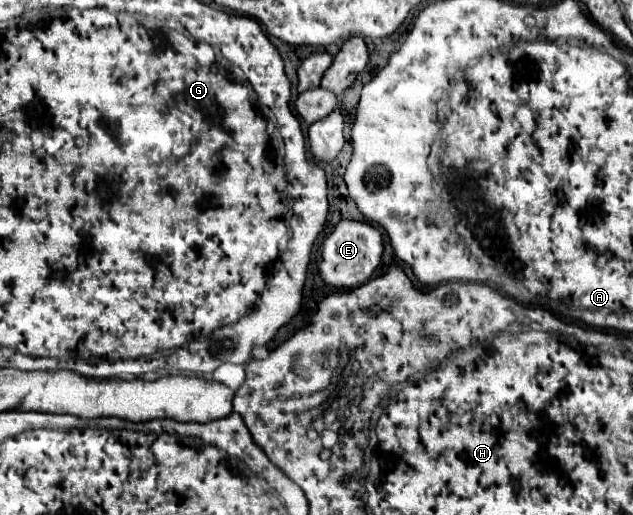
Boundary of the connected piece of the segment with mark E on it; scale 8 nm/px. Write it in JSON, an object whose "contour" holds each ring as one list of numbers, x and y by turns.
{"contour":[[343,219,335,225,333,233,325,237,323,241,323,253,321,253,321,263,319,263,319,273,327,285,333,285,337,289,349,289,355,285,363,285,369,281,373,271,379,267,381,257,383,257,383,233,369,225,367,221,353,221,353,219]]}

